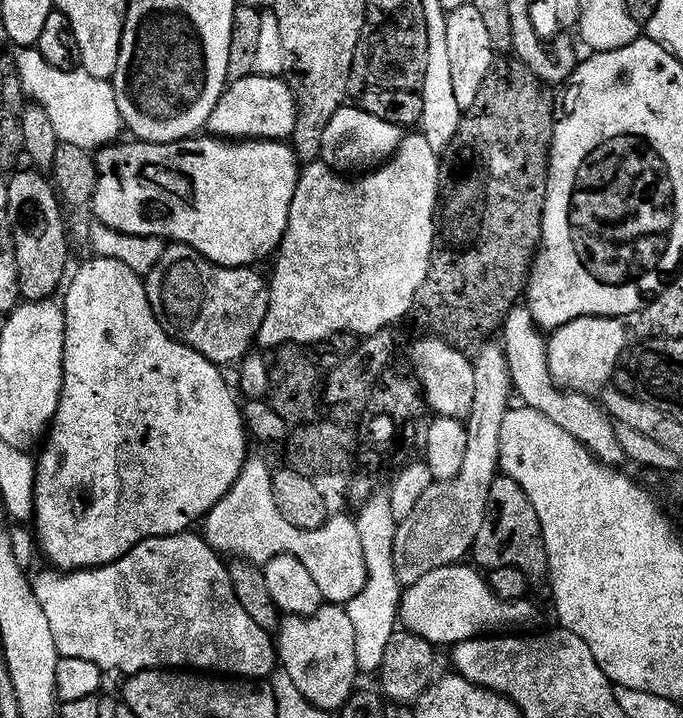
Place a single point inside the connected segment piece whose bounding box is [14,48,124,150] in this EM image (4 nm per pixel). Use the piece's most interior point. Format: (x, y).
(84, 111)

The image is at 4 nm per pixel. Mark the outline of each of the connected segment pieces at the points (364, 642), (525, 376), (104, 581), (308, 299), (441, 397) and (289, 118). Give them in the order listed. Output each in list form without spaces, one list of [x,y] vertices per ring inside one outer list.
[[[373,494],[359,509],[360,516],[355,517],[358,534],[362,538],[362,550],[366,554],[368,567],[368,585],[347,604],[350,622],[354,625],[354,658],[357,673],[379,673],[382,657],[386,654],[386,645],[398,630],[400,597],[402,585],[396,577],[394,562],[394,538],[398,531],[398,521],[392,509],[391,495]]]
[[[527,306],[513,308],[511,314],[504,320],[503,336],[502,347],[509,362],[515,395],[517,397],[520,395],[524,399],[521,401],[527,407],[538,410],[538,414],[546,414],[550,422],[562,426],[566,434],[578,438],[578,442],[582,442],[582,446],[586,446],[586,450],[590,450],[603,464],[623,465],[626,457],[622,446],[618,444],[616,424],[611,416],[593,397],[583,396],[580,392],[569,392],[560,385],[552,383],[548,365],[548,340],[534,322],[532,311]]]
[[[195,531],[179,532],[176,536],[159,536],[153,540],[142,542],[130,550],[122,558],[101,568],[85,568],[83,572],[59,574],[54,570],[47,570],[40,577],[32,580],[32,589],[36,592],[38,602],[42,602],[42,610],[46,610],[46,619],[50,622],[50,630],[54,633],[54,642],[58,646],[63,658],[83,658],[85,662],[94,662],[104,669],[105,673],[124,672],[125,677],[137,676],[139,672],[167,668],[172,670],[195,670],[200,674],[227,674],[241,680],[267,681],[278,668],[278,648],[273,637],[246,610],[242,610],[242,602],[238,602],[238,594],[234,594],[232,579],[228,573],[229,565],[222,559],[220,553],[209,546],[203,535]]]
[[[423,134],[405,135],[391,160],[355,178],[349,178],[323,162],[307,165],[294,190],[294,202],[290,202],[290,222],[274,260],[276,269],[272,272],[272,280],[270,276],[268,313],[262,330],[256,335],[256,344],[280,350],[286,344],[319,344],[339,332],[352,332],[359,338],[367,338],[384,328],[396,326],[411,310],[412,304],[414,308],[417,303],[420,287],[426,282],[432,265],[441,167],[441,157]]]
[[[428,334],[412,348],[412,368],[426,401],[437,417],[467,421],[474,408],[475,366],[461,349],[452,347],[447,340]]]
[[[253,74],[233,80],[225,88],[218,106],[210,114],[206,125],[213,137],[239,142],[245,138],[287,141],[294,134],[296,125],[296,94],[287,79]]]

